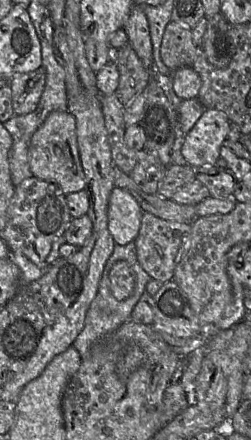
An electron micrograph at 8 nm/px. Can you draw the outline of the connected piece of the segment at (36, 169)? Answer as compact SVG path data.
M68 110L51 112L32 135L29 163L34 177L57 185L65 195L85 189L85 174L79 155L76 121Z

